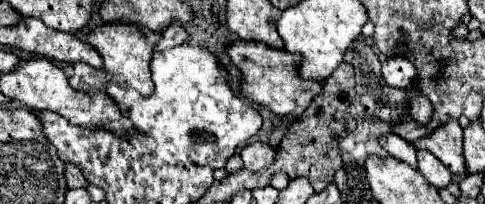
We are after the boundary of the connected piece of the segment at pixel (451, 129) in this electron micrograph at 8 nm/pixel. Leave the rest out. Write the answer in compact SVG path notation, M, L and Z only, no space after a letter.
M448 120L438 126L430 136L416 140L412 144L416 150L432 152L452 174L466 174L462 156L462 128L458 120Z

